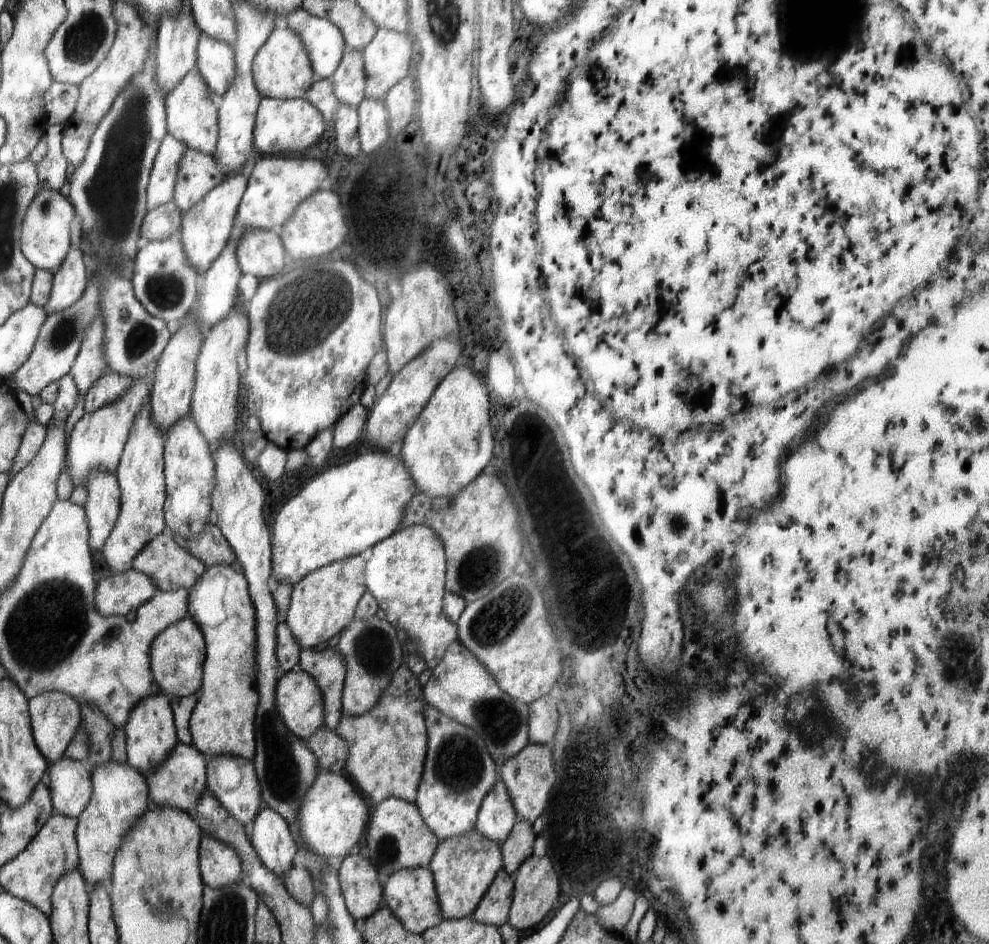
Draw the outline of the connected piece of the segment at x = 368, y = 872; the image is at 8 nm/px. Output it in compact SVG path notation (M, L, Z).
M365 854L346 855L338 876L346 908L358 924L383 906L378 872Z

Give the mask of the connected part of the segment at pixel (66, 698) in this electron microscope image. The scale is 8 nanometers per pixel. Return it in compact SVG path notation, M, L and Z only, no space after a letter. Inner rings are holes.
M49 690L28 700L30 702L31 726L34 729L36 746L51 764L63 757L68 745L82 726L82 706L72 695Z

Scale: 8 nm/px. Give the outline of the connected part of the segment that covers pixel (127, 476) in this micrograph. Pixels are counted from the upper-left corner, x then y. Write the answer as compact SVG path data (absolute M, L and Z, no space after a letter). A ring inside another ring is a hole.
M149 400L133 419L122 460L115 470L119 486L124 486L124 510L120 510L120 522L116 521L116 534L108 537L108 546L103 546L105 556L112 574L119 575L134 568L134 560L147 544L166 528L164 503L166 485L164 474L164 431L159 429L151 415Z

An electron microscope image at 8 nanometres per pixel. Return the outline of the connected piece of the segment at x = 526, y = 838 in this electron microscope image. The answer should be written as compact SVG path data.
M517 819L510 834L501 844L503 869L509 875L514 876L524 860L532 855L535 838L533 825L525 820Z

